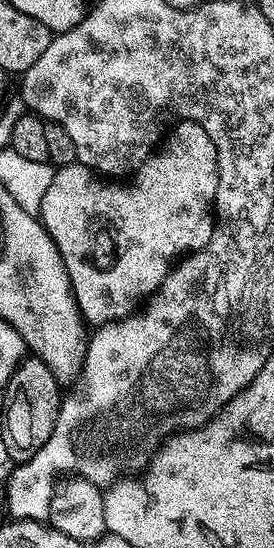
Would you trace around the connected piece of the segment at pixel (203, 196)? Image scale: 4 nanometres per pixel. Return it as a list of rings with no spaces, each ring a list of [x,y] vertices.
[[[176,121],[170,126],[161,148],[152,153],[146,161],[138,166],[135,178],[128,185],[123,183],[112,183],[102,176],[96,175],[92,169],[81,164],[58,166],[53,175],[53,183],[49,183],[49,191],[45,191],[45,199],[41,199],[41,207],[37,214],[38,220],[42,221],[44,229],[53,239],[53,243],[59,248],[61,259],[65,263],[65,271],[71,280],[71,290],[75,293],[75,303],[79,308],[79,314],[83,316],[84,322],[91,327],[100,327],[110,324],[111,321],[120,321],[123,317],[132,316],[155,293],[168,273],[173,268],[173,263],[180,259],[196,253],[209,243],[209,239],[215,230],[215,196],[217,195],[217,183],[219,182],[219,152],[209,139],[209,131],[196,121]]]

